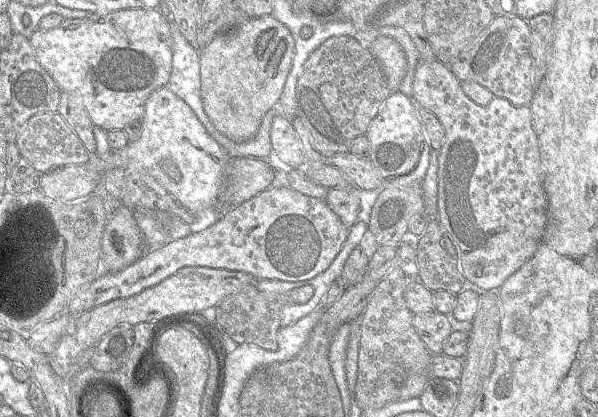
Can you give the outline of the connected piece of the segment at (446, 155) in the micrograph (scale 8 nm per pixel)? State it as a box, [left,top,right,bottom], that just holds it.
[412,59,547,292]

